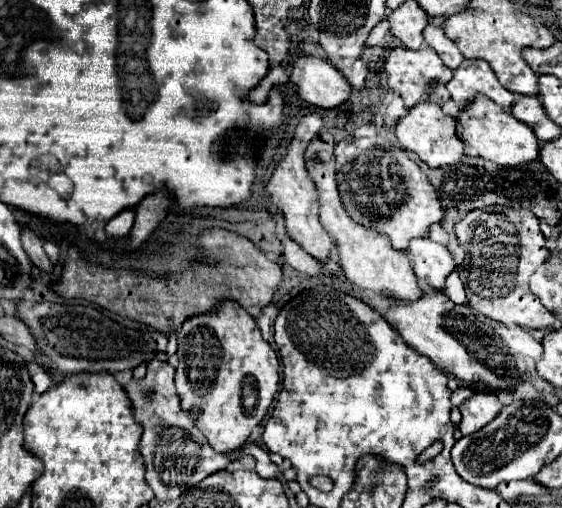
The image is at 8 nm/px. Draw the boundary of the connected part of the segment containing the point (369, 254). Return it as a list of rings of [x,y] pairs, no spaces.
[[[322,129],[320,135],[316,135],[308,147],[304,149],[304,161],[306,171],[312,177],[316,185],[318,195],[318,213],[322,227],[330,233],[336,245],[338,253],[338,265],[342,273],[356,285],[364,289],[372,289],[380,295],[388,295],[400,301],[416,301],[422,295],[422,289],[418,287],[418,279],[414,277],[412,263],[404,251],[398,251],[392,247],[390,237],[384,233],[378,233],[370,227],[364,227],[356,223],[346,207],[342,205],[342,197],[336,185],[336,157],[334,157],[334,135],[328,129]]]

